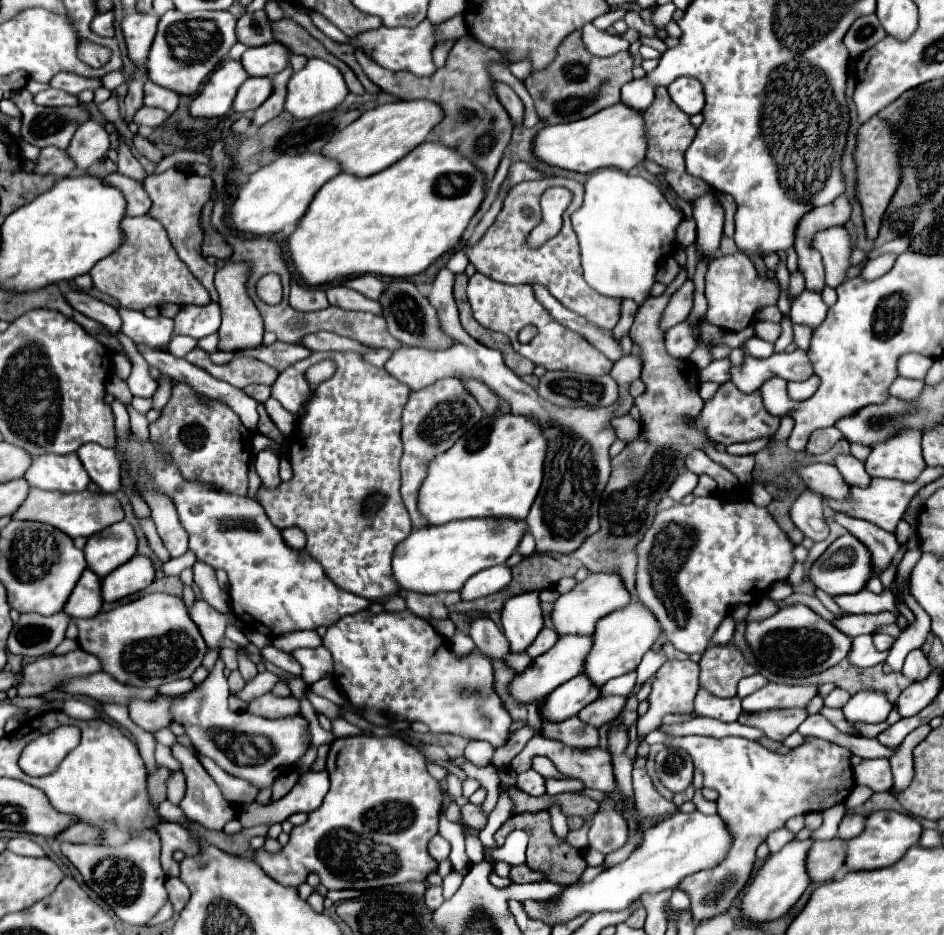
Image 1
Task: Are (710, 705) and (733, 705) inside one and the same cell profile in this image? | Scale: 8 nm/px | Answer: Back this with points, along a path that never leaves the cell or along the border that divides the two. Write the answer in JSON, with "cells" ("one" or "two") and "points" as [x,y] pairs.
{"cells":"one","points":[[734,709]]}

